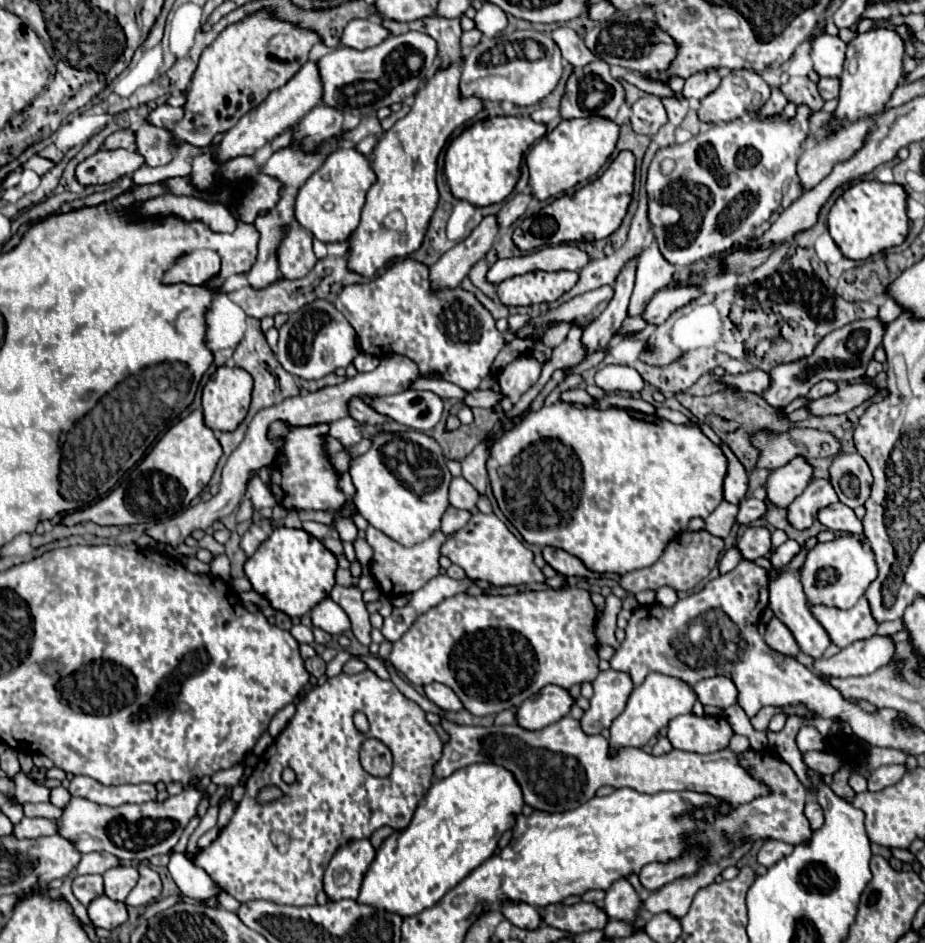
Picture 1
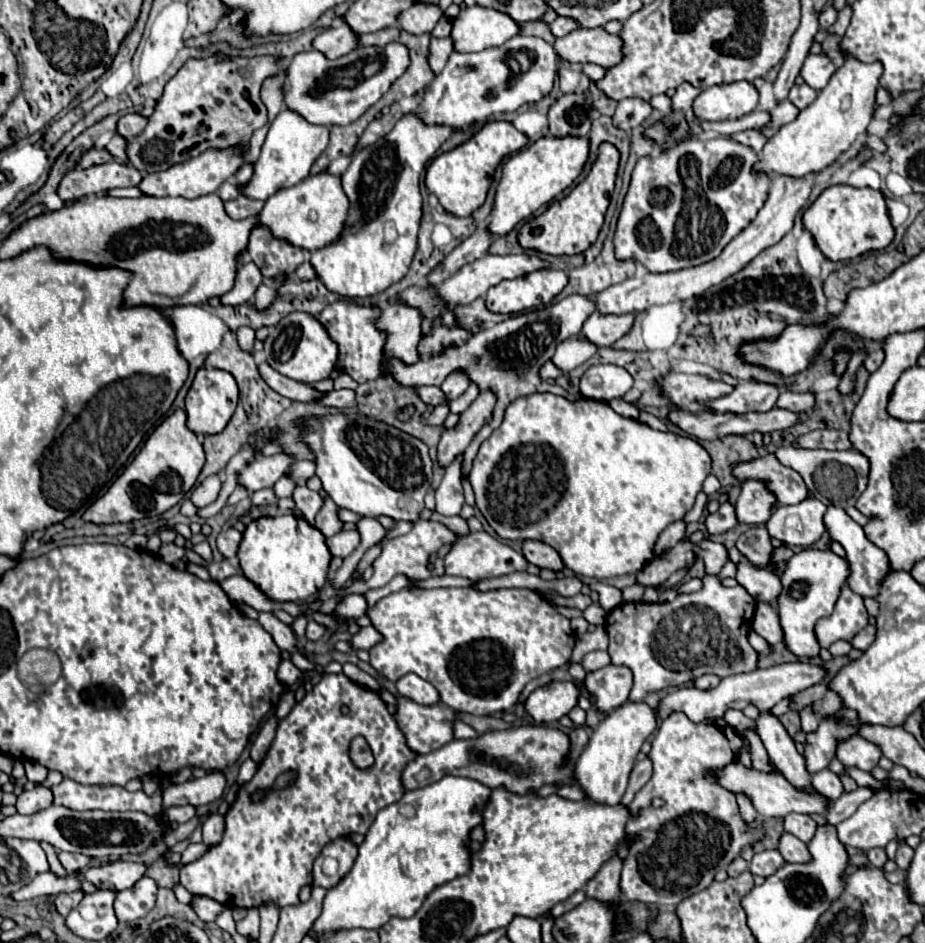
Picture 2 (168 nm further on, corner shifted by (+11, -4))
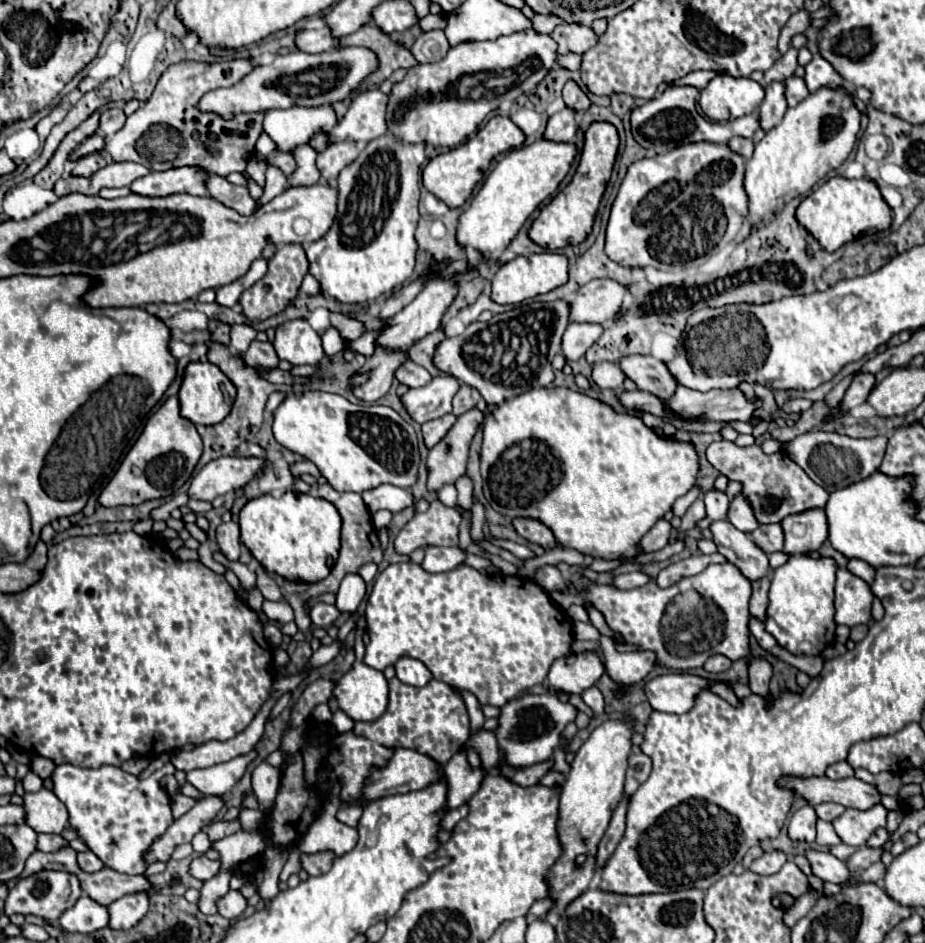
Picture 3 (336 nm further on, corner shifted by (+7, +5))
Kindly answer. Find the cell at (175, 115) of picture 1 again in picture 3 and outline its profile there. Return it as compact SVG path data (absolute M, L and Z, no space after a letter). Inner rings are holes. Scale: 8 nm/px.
M107 109L99 117L97 133L105 135L105 137L111 137L113 133L117 133L123 127L123 123L125 123L125 113L121 109Z

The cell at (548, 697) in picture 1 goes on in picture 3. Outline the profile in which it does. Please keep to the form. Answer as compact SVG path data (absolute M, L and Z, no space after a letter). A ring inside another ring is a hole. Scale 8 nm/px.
M583 651L583 653L569 653L561 659L557 659L551 665L551 671L547 675L549 687L553 691L567 691L567 693L583 693L595 681L605 673L603 657L595 651Z

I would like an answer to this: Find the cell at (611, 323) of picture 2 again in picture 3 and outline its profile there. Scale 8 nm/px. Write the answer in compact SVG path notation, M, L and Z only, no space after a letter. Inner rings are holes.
M571 323L561 339L561 355L567 361L577 361L585 355L585 351L597 341L597 337L601 335L601 325L577 325Z

